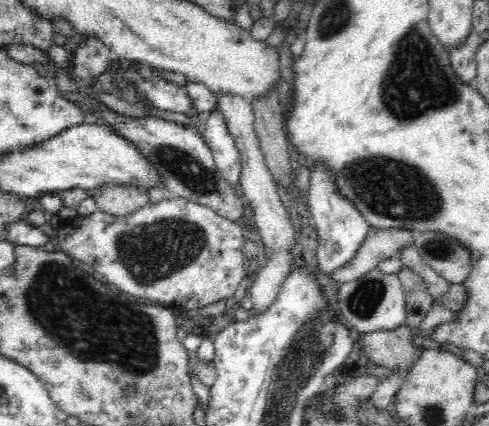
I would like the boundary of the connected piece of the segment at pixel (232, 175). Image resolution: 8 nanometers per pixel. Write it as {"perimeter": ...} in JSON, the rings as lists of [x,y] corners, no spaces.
{"perimeter":[[[214,101],[211,111],[210,118],[203,125],[202,136],[206,137],[204,140],[210,147],[217,171],[232,187],[238,188],[242,174],[239,150],[236,148],[233,137],[229,134],[224,115],[219,110],[216,101]]]}

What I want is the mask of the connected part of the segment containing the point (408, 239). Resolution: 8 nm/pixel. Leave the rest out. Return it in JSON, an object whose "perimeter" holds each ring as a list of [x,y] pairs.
{"perimeter":[[[371,230],[354,256],[345,265],[333,270],[331,277],[336,284],[341,285],[358,280],[376,269],[379,262],[399,256],[405,246],[413,246],[413,241],[414,234],[408,230]]]}

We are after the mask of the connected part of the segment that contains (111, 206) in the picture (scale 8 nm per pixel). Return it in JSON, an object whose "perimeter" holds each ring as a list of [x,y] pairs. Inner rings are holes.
{"perimeter":[[[102,184],[88,192],[98,205],[97,210],[112,216],[128,216],[148,204],[148,192],[137,186]]]}

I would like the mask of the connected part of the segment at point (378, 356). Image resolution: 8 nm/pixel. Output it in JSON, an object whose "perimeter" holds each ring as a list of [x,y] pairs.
{"perimeter":[[[402,323],[395,329],[378,329],[355,336],[357,345],[366,350],[368,364],[386,367],[392,372],[404,370],[408,374],[420,352],[394,352],[394,348],[406,350],[406,344],[415,341],[414,332],[415,330]]]}

